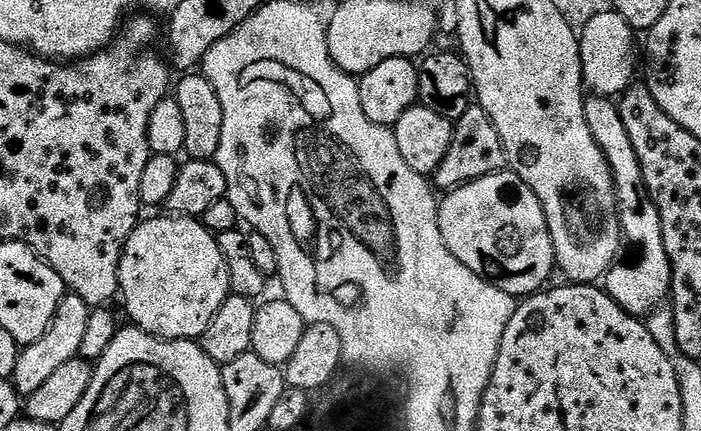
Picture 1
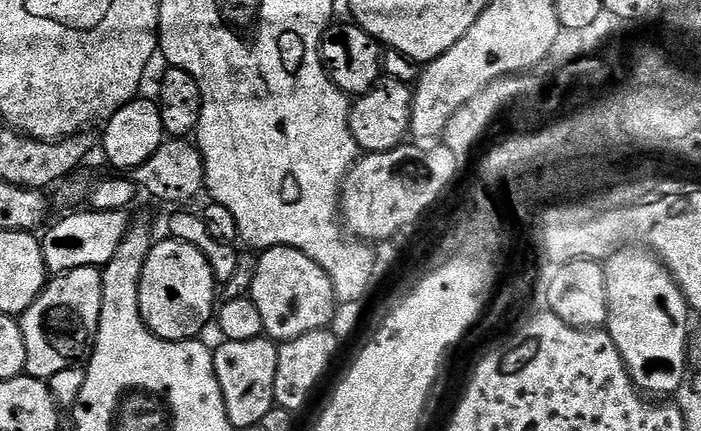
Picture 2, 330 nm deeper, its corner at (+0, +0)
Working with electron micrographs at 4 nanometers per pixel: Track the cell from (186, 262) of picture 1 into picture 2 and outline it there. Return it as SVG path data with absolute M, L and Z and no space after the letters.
M171 238L157 239L146 258L146 266L142 266L142 282L140 283L140 309L144 325L159 340L194 340L201 335L207 324L214 320L214 309L218 304L218 285L216 276L210 270L210 262L194 246L181 240Z

